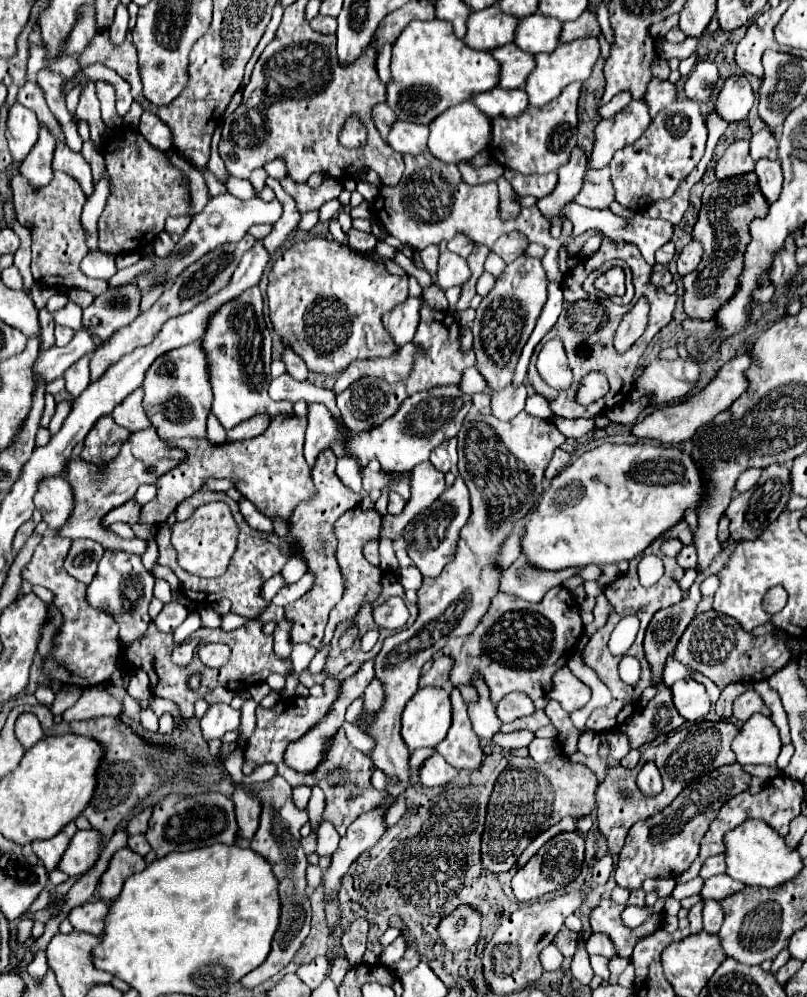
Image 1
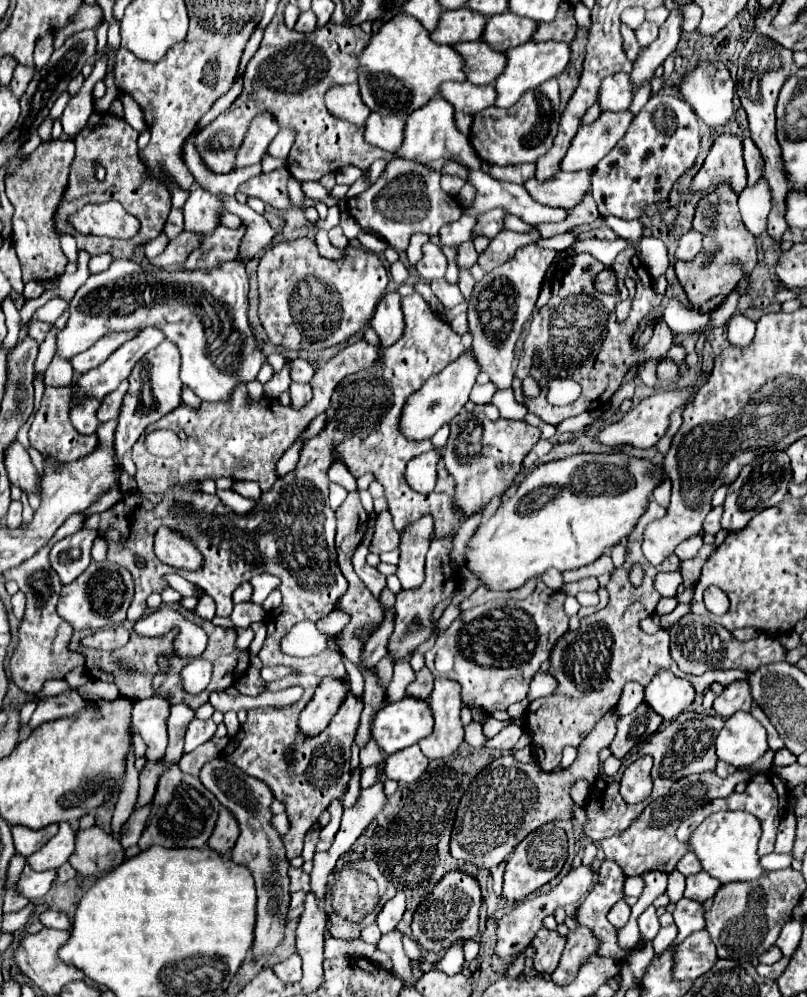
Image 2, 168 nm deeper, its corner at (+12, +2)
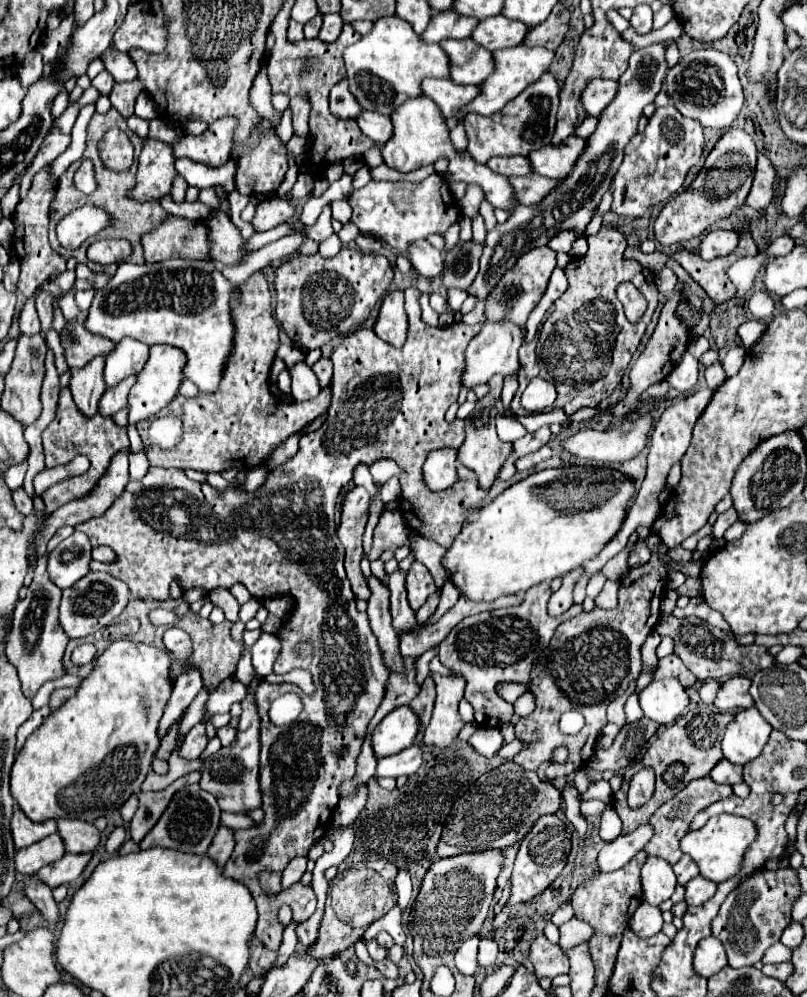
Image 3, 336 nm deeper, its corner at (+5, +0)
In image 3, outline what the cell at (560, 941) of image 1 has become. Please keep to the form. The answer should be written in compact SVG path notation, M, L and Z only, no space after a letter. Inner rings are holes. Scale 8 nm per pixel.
M543 934L535 938L535 942L531 946L531 952L529 952L529 960L533 964L537 980L541 980L541 978L553 980L559 974L569 972L569 960L563 954L561 946L551 944Z

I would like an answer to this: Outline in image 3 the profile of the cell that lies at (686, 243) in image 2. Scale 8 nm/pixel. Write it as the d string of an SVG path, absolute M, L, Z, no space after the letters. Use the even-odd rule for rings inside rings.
M711 230L703 242L701 242L701 258L703 260L713 260L717 256L727 256L737 248L739 242L739 234L733 230Z

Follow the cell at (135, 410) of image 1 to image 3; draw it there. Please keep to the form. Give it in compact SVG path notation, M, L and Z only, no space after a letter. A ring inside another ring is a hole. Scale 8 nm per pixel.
M127 376L123 382L119 382L113 388L107 388L105 394L99 400L99 414L103 416L113 416L117 410L127 406L127 396L131 386L135 384L135 376Z

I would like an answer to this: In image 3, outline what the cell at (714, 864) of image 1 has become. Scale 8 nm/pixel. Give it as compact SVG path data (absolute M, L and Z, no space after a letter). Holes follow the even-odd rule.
M687 854L673 866L673 870L677 876L677 884L681 884L681 886L685 886L691 878L695 878L699 874L699 868L695 866L695 862Z

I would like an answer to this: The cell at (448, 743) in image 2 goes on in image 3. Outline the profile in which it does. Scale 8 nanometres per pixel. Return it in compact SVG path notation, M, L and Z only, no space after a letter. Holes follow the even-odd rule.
M431 672L431 678L437 688L437 700L433 708L433 716L429 726L425 728L423 742L435 748L447 748L463 728L463 720L457 712L459 700L463 698L465 680L463 678L447 678L437 672Z

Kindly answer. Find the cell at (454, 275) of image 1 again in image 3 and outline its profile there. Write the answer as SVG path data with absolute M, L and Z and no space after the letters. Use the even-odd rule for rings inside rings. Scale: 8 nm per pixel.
M419 240L413 242L409 246L409 260L413 264L413 268L427 278L435 278L441 274L443 270L443 256L437 248L433 248L427 240Z

